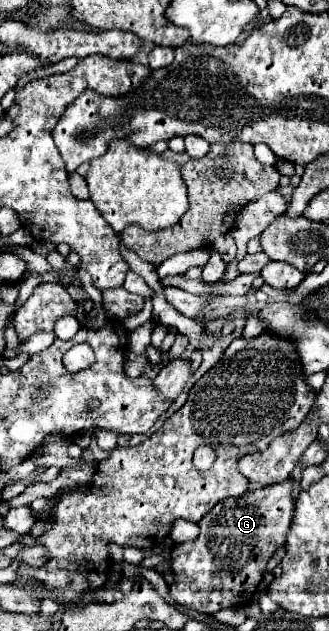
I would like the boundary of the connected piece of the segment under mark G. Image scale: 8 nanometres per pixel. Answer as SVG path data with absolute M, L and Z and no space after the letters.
M292 479L216 505L216 509L198 523L198 539L180 543L172 549L170 569L174 573L174 583L168 587L170 597L178 605L204 615L214 615L220 609L244 607L250 603L252 593L262 581L268 559L286 541L292 513Z

